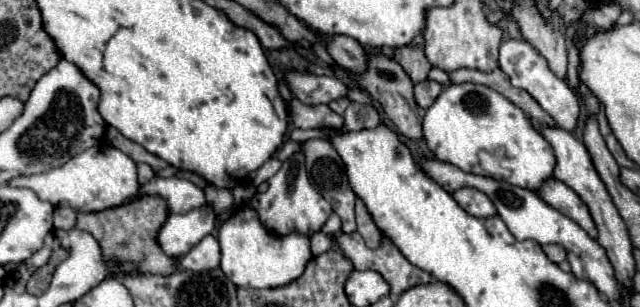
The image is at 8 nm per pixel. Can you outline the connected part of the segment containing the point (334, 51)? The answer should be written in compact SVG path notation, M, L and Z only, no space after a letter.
M333 34L325 38L327 38L327 52L339 66L353 72L365 72L367 54L361 48L361 44L355 42L355 38L347 38L341 34Z

